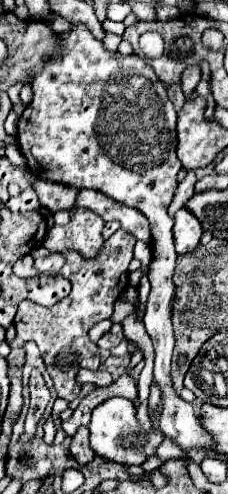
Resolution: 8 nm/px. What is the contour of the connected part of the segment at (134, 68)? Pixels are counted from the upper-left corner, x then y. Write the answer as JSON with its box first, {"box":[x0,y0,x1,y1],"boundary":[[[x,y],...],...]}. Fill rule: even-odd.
{"box":[16,25,212,453],"boundary":[[[72,25],[70,31],[62,33],[60,37],[60,53],[52,59],[48,59],[42,67],[42,71],[32,79],[32,91],[34,97],[30,105],[24,109],[22,117],[18,119],[18,133],[16,141],[26,157],[28,169],[38,179],[66,183],[78,189],[96,189],[104,195],[116,199],[118,203],[124,203],[128,207],[134,207],[142,211],[150,219],[150,233],[152,233],[152,261],[148,265],[148,279],[150,279],[150,295],[146,303],[144,313],[144,327],[154,343],[156,361],[154,361],[154,379],[160,385],[164,405],[160,415],[160,431],[164,437],[176,441],[182,449],[200,447],[208,453],[212,453],[212,439],[204,435],[204,427],[200,427],[200,421],[196,419],[196,411],[190,403],[182,401],[170,381],[170,363],[172,363],[172,349],[174,349],[174,333],[170,323],[170,309],[174,301],[174,265],[176,265],[176,251],[172,241],[172,219],[166,213],[172,195],[178,187],[178,171],[182,169],[182,163],[176,159],[176,109],[170,103],[164,85],[152,71],[152,67],[140,59],[138,55],[120,55],[118,51],[104,49],[102,41],[98,41],[88,27]]]}

